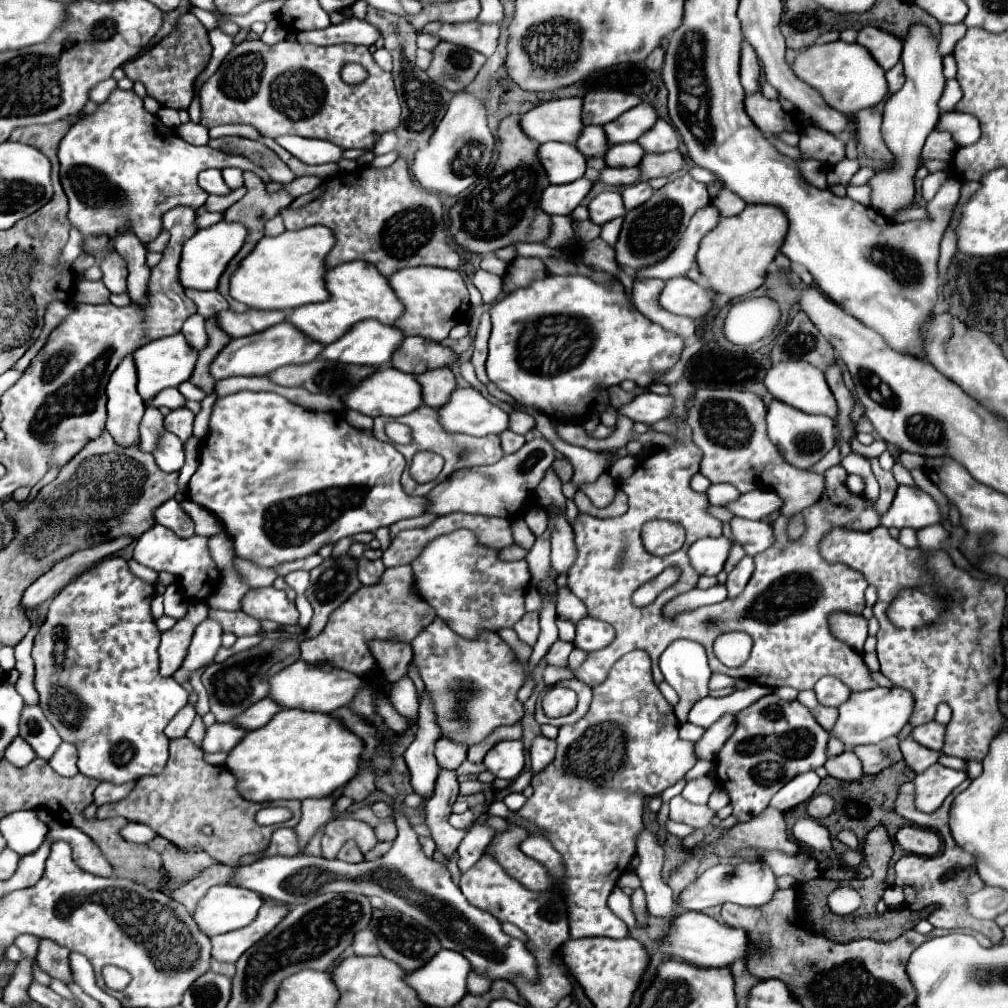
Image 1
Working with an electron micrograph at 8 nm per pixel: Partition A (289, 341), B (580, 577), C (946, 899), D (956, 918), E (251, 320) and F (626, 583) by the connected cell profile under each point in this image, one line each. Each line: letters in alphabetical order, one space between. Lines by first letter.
A
B F
C D
E

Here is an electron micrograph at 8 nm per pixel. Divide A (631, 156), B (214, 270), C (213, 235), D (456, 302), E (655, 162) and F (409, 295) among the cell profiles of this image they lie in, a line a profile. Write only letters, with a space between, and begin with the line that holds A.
A
B C
D F
E

